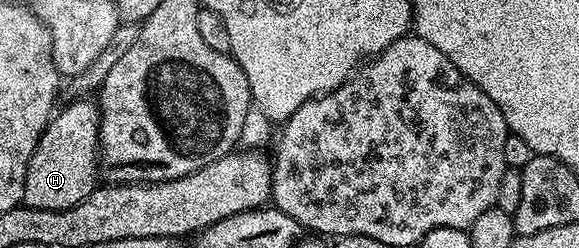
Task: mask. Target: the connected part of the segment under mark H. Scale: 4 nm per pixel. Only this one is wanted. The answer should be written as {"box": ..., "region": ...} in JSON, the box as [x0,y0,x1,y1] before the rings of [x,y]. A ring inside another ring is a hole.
{"box":[23,98,101,209],"region":[[[90,98],[77,99],[66,104],[68,107],[56,110],[51,116],[47,128],[37,141],[37,149],[33,149],[33,157],[29,161],[29,169],[25,173],[25,193],[23,203],[33,209],[73,209],[89,193],[93,193],[97,180],[101,175],[99,157],[99,105]]]}

